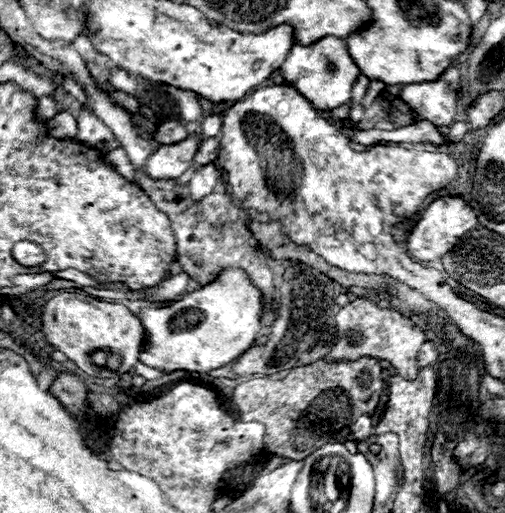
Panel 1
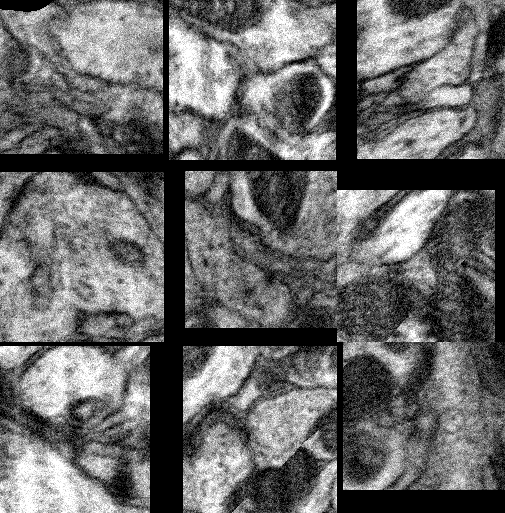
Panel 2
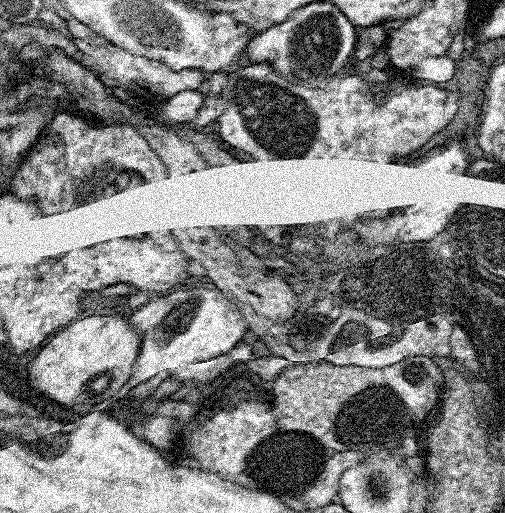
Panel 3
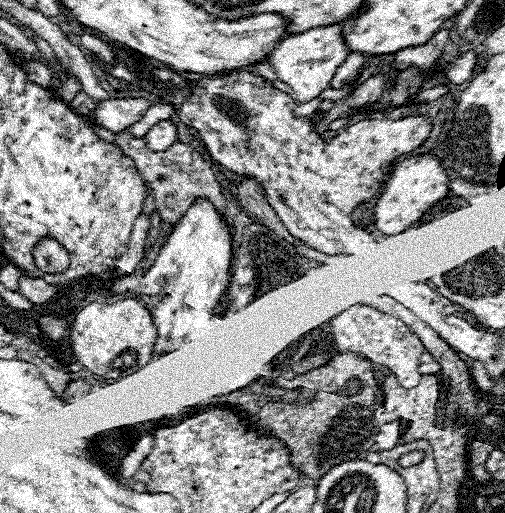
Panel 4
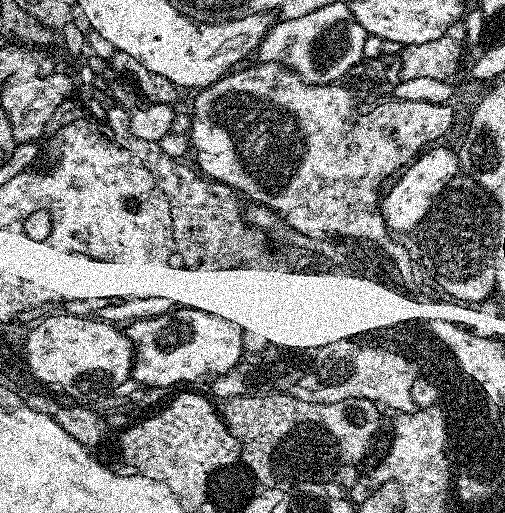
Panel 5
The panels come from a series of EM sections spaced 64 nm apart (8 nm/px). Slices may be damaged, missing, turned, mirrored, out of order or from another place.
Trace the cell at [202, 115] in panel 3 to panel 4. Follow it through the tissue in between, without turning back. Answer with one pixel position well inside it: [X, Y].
[163, 136]

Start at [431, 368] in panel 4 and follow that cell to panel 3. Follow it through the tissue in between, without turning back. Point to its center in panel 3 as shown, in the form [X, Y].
[462, 349]

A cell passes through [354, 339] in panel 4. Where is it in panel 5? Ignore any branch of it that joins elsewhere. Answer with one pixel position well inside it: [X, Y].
[344, 372]

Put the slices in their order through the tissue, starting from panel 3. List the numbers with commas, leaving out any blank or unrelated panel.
3, 2, 5, 1, 4

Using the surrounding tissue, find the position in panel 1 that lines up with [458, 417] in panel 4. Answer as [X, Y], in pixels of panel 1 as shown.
[455, 418]

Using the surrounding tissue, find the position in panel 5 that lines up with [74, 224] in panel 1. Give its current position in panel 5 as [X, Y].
[87, 199]

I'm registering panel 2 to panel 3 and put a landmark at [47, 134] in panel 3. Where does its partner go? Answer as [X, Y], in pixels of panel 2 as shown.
[35, 182]

